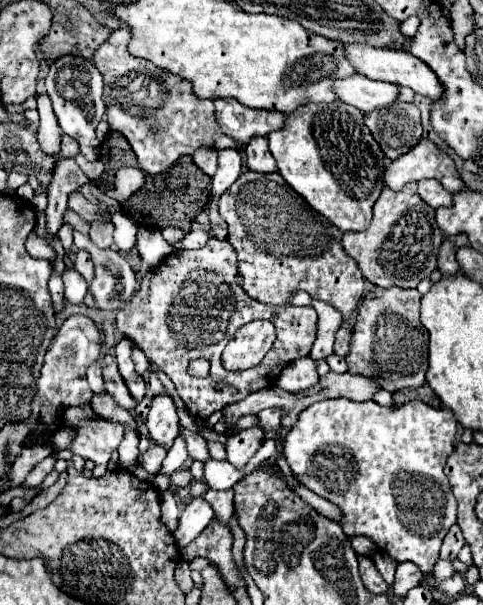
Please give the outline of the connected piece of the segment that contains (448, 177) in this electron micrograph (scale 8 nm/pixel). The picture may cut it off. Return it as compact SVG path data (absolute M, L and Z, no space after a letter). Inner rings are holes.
M422 138L410 152L396 158L384 174L384 182L392 190L400 190L408 182L420 182L426 178L440 180L452 194L466 186L454 160L446 152L438 150L438 146L428 138Z

